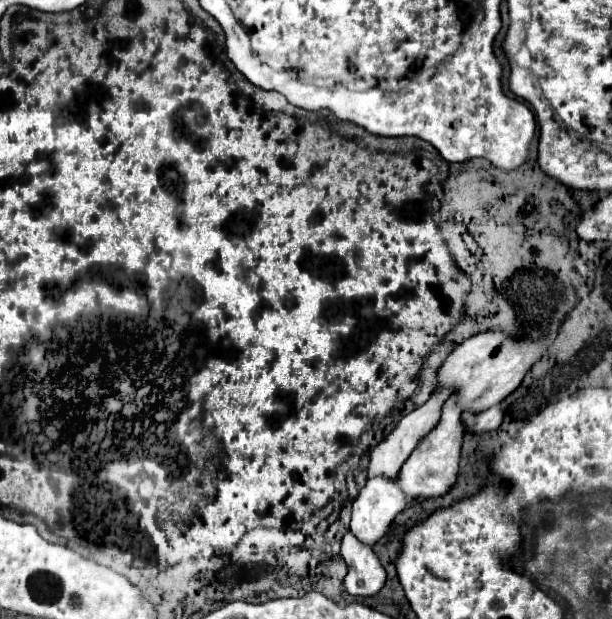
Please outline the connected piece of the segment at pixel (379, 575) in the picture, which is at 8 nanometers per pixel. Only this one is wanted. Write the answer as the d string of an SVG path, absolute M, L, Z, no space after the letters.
M345 533L341 539L341 555L349 567L345 575L345 591L355 597L375 595L385 585L385 569L381 567L373 549L361 543L353 533Z

